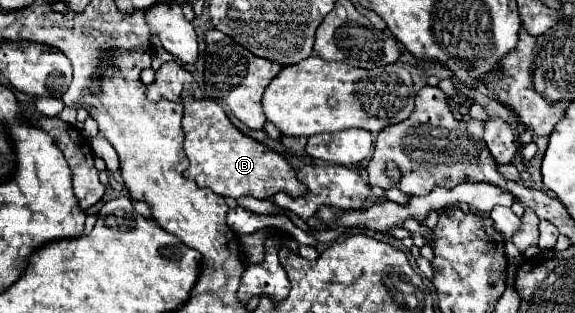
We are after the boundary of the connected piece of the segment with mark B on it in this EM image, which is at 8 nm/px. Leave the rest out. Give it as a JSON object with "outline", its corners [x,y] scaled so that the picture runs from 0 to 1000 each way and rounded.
{"outline":[[[320,297],[320,374],[317,412],[323,431],[320,482],[330,508],[330,534],[323,540],[323,572],[337,572],[344,597],[362,597],[376,623],[414,636],[421,623],[435,623],[445,636],[470,636],[473,623],[494,610],[504,629],[522,629],[532,617],[532,597],[515,572],[511,540],[501,514],[463,476],[456,457],[442,450],[417,425],[390,348],[362,316],[337,316],[330,297]]]}

